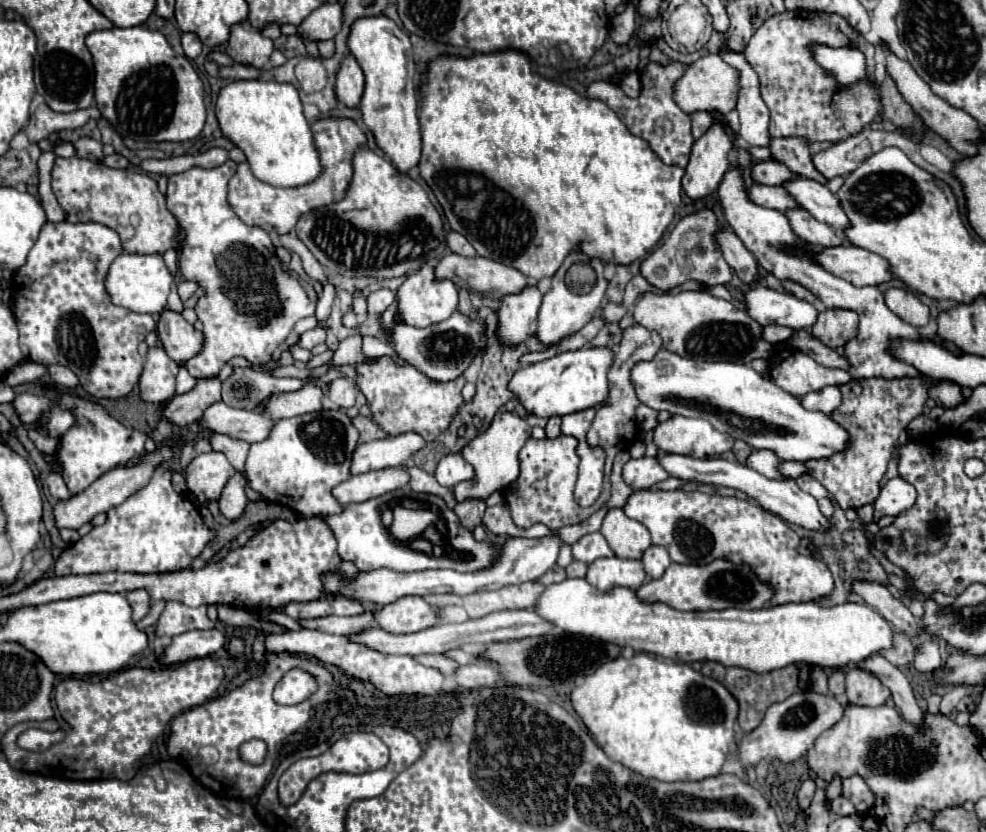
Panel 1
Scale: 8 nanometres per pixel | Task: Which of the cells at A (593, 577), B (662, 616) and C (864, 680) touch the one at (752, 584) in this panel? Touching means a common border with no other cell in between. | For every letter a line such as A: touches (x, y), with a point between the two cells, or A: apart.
A: touches (642, 584)
B: touches (696, 610)
C: apart

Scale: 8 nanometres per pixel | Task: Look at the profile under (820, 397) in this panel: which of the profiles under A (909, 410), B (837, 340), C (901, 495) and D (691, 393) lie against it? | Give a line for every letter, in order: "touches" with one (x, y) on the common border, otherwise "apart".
A: touches (840, 401)
B: apart
C: apart
D: touches (811, 410)

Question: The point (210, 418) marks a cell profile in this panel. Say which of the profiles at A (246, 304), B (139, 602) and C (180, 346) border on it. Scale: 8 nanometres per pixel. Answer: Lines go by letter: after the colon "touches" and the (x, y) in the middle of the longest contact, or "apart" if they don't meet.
A: apart
B: apart
C: apart

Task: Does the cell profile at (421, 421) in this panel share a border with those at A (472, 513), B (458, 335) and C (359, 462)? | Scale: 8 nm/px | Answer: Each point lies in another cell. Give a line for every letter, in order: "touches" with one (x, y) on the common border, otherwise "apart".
A: apart
B: touches (433, 378)
C: touches (410, 431)

